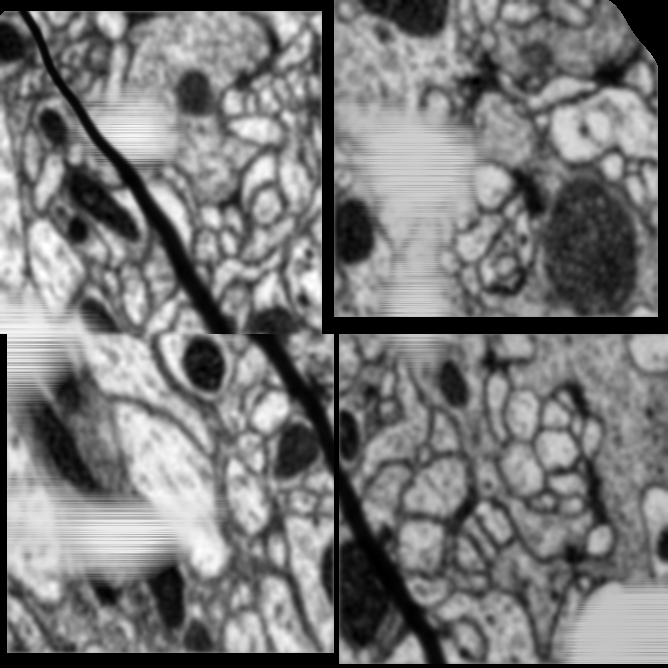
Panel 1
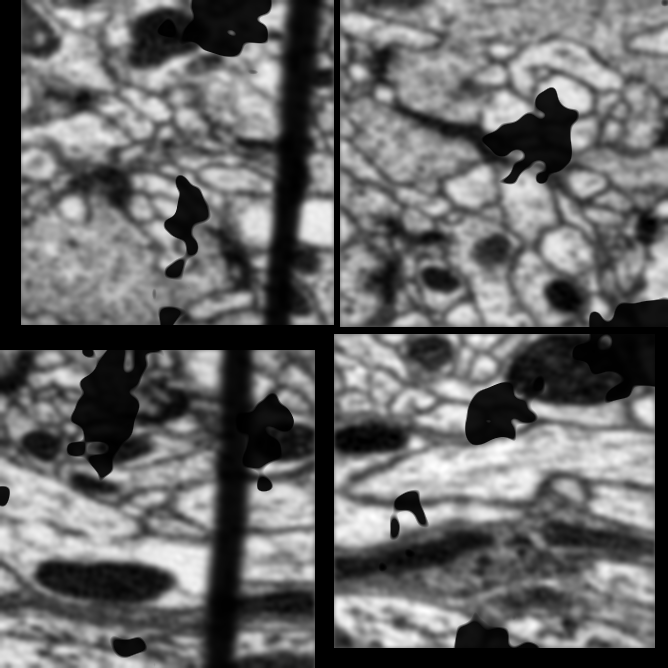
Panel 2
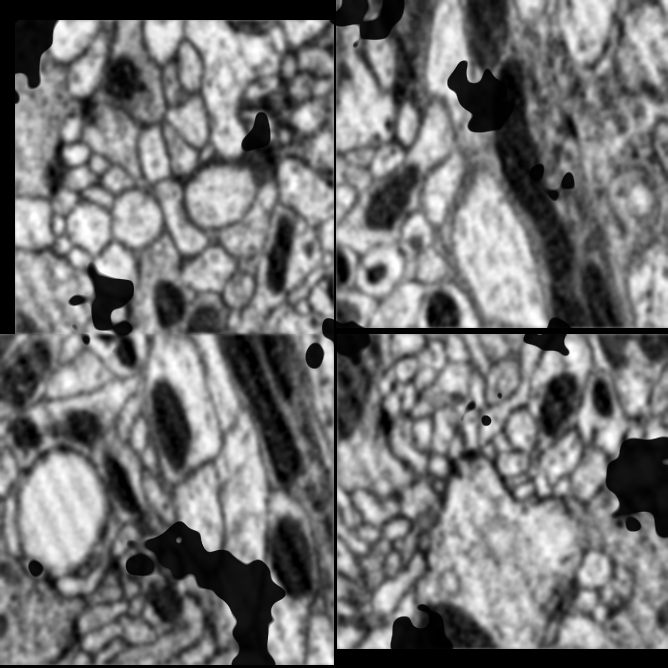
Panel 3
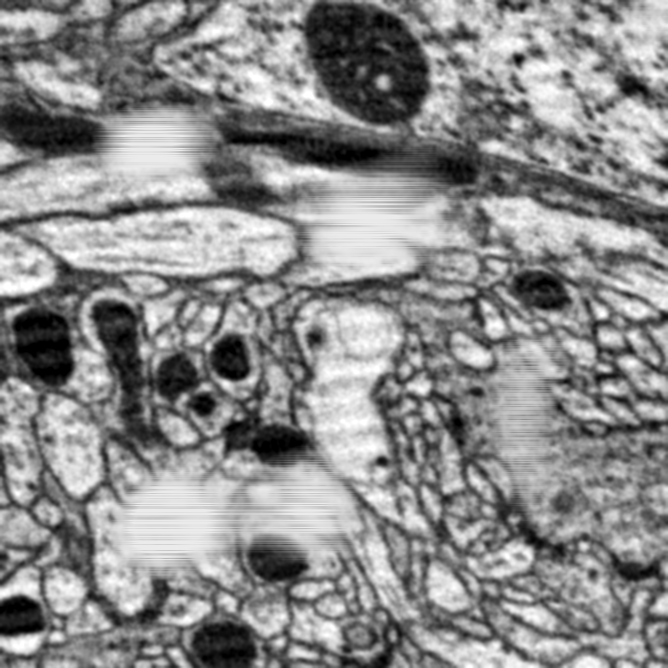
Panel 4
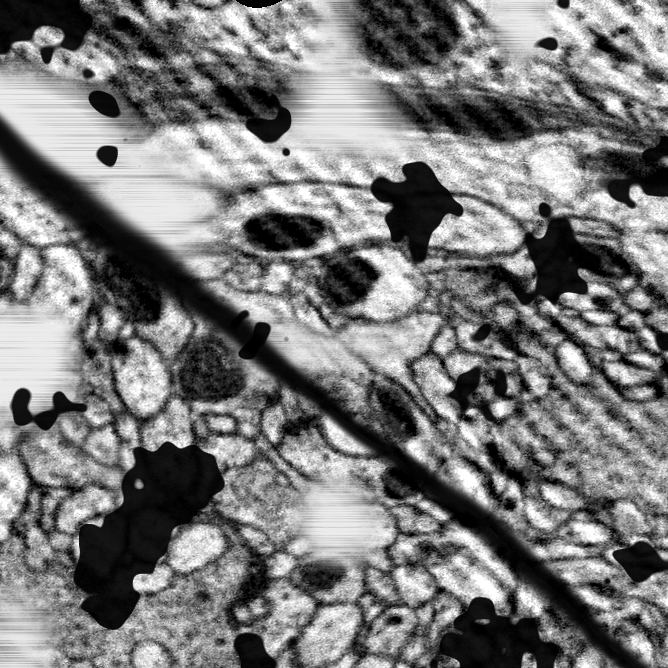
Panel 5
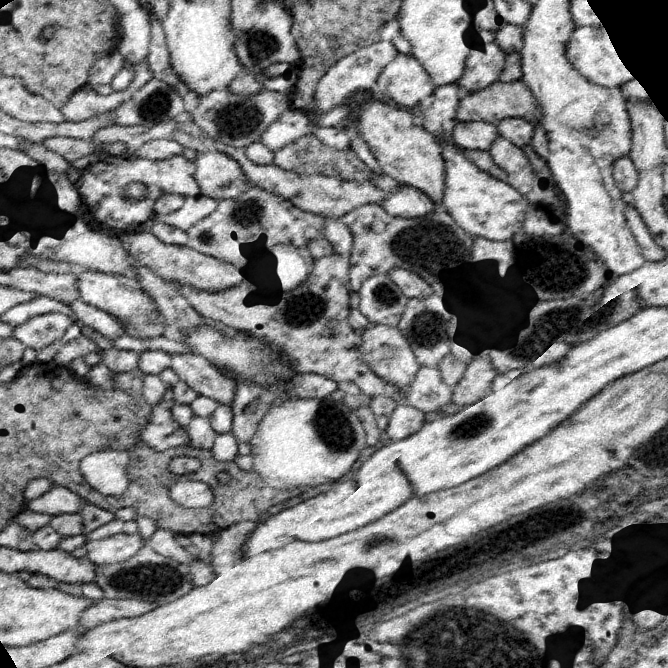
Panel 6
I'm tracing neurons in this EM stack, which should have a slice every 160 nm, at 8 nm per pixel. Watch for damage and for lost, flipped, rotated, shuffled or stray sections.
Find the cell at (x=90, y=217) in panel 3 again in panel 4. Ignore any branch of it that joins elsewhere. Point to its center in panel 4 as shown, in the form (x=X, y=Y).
(x=16, y=618)

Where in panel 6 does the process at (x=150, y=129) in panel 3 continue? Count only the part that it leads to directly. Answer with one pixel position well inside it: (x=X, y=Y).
(x=479, y=136)

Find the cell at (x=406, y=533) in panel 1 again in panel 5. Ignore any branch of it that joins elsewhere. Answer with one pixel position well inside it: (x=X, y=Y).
(x=146, y=383)

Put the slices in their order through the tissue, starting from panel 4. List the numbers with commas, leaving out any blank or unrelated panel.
4, 6, 5, 2, 1, 3

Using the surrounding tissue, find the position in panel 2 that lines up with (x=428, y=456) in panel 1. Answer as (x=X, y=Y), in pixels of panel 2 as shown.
(x=503, y=218)

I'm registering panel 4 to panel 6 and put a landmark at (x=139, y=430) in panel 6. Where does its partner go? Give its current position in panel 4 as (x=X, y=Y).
(x=481, y=430)

